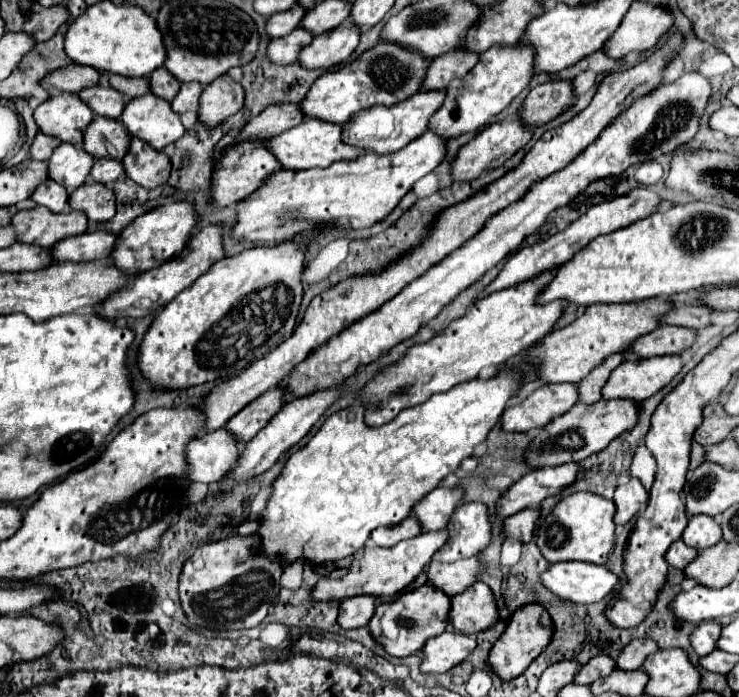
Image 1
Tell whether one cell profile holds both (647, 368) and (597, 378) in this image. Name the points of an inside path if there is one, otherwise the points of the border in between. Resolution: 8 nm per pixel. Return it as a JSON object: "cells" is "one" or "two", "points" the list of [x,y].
{"cells":"two","points":[[602,398],[603,387],[607,384],[611,373],[626,360]]}

